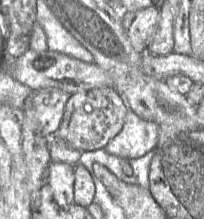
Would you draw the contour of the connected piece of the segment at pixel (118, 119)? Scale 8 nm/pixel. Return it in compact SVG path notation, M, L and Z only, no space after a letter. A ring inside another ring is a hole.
M100 87L70 95L63 119L54 136L61 138L71 147L84 151L103 149L123 128L128 107L113 87Z

